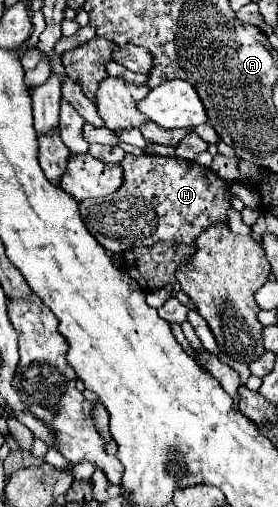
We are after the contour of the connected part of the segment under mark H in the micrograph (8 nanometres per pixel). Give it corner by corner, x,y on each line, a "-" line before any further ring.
127,153
119,165
125,171
125,185
109,195
109,201
89,199
79,203
83,223
109,253
151,247
157,241
193,245
205,229
227,223
227,211
231,209
229,187
233,181
221,179
211,169
179,157
147,153
141,157

